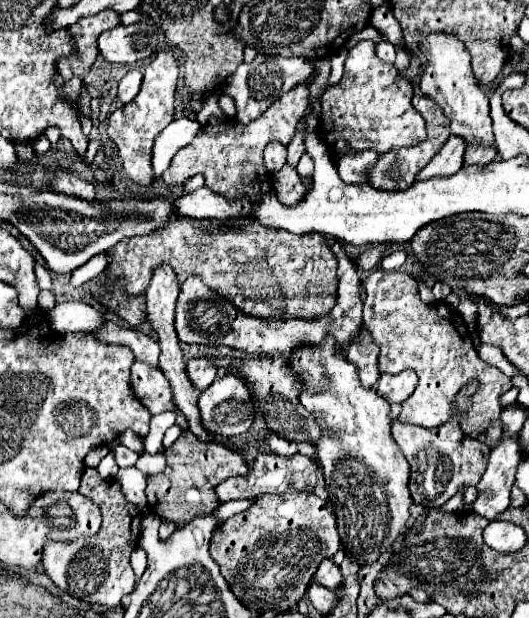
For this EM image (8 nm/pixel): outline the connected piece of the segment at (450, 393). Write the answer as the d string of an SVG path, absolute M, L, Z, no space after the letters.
M377 268L365 274L361 284L365 288L363 326L381 346L379 370L401 372L403 368L413 368L419 376L415 392L407 402L403 402L399 420L409 420L411 424L425 428L445 424L457 412L455 398L459 390L465 388L471 380L477 380L479 390L475 396L471 396L475 398L475 406L463 412L463 416L459 418L459 426L471 438L481 440L489 448L495 448L503 436L501 396L509 388L513 388L513 382L501 370L483 362L477 356L473 340L459 312L443 300L423 304L419 298L417 282L403 272L387 272Z

